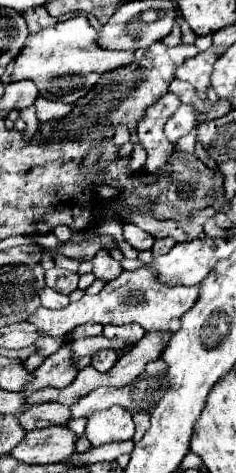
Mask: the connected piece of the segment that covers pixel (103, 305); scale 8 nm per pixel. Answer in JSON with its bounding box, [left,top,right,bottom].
[28,267,200,337]

